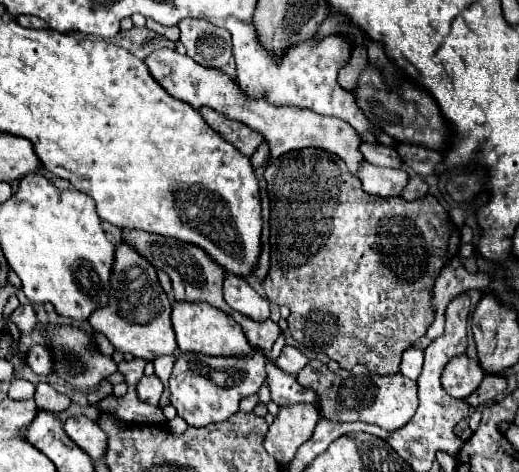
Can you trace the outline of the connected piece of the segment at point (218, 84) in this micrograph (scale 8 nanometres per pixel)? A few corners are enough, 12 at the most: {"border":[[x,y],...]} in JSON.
{"border":[[175,49],[145,57],[151,77],[193,109],[261,133],[271,161],[319,147],[359,171],[359,135],[311,109],[251,99],[219,69]]}

